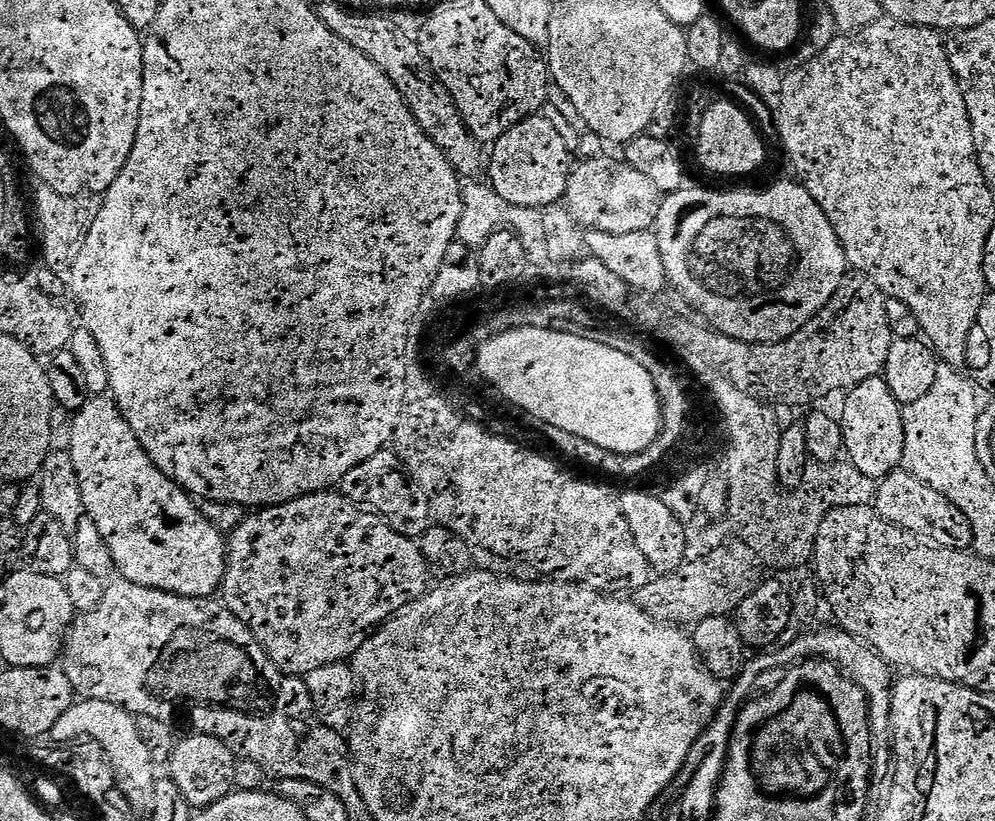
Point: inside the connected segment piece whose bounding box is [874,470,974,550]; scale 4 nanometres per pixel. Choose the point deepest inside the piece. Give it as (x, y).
(904, 501)

